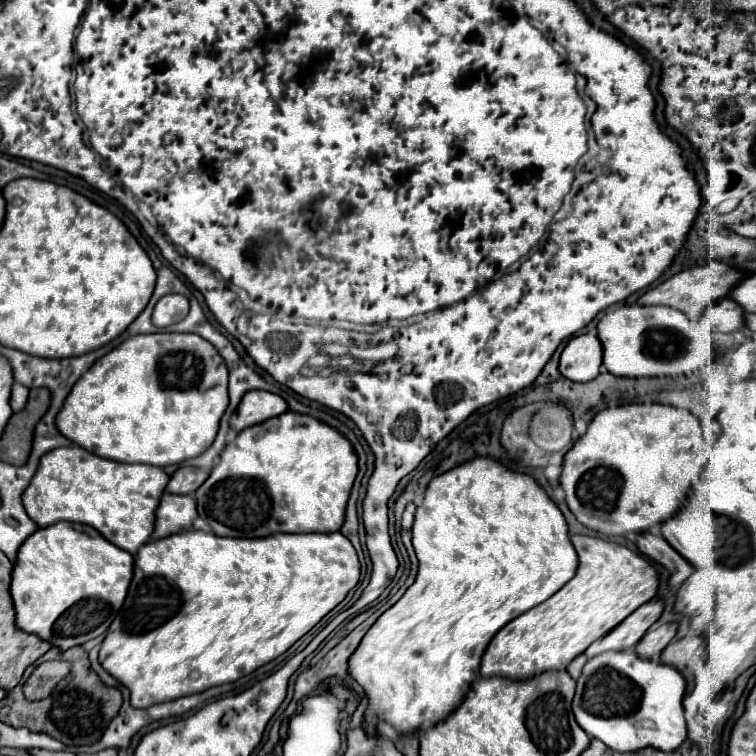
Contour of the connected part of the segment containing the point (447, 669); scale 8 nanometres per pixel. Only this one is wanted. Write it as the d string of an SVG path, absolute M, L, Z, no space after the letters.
M477 457L469 463L463 463L443 475L437 475L429 481L427 491L425 491L425 499L423 505L417 507L415 513L415 523L413 523L413 549L419 561L419 571L417 571L417 579L415 583L405 591L405 595L393 605L389 607L375 623L373 627L365 633L365 637L361 639L359 647L355 649L355 653L349 657L349 667L347 673L351 675L351 679L355 679L367 697L367 709L365 709L365 717L363 717L363 727L367 731L367 735L375 737L377 729L381 723L389 723L395 733L399 737L407 737L413 735L415 731L425 731L435 727L437 723L445 721L455 709L457 703L463 703L467 691L471 689L479 667L481 667L481 659L485 649L489 647L491 639L505 627L505 623L513 621L515 617L523 615L525 611L537 607L539 603L547 601L551 595L555 595L569 579L573 579L575 571L577 571L577 553L569 541L569 533L567 533L567 523L563 513L557 509L557 505L547 497L547 493L529 477L517 471L509 471L507 467L503 467L501 463L489 459L489 457Z

